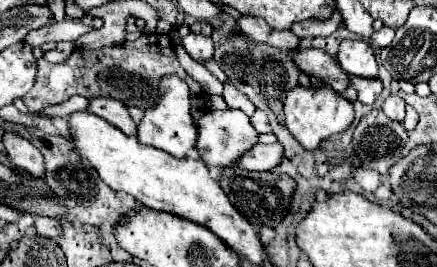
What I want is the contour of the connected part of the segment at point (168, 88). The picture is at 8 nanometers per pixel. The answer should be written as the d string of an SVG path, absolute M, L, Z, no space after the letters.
M176 74L164 76L160 80L160 100L144 110L144 118L138 124L138 142L164 150L176 158L184 158L190 148L196 146L196 124L190 116L190 98L188 98L188 84L180 80Z

